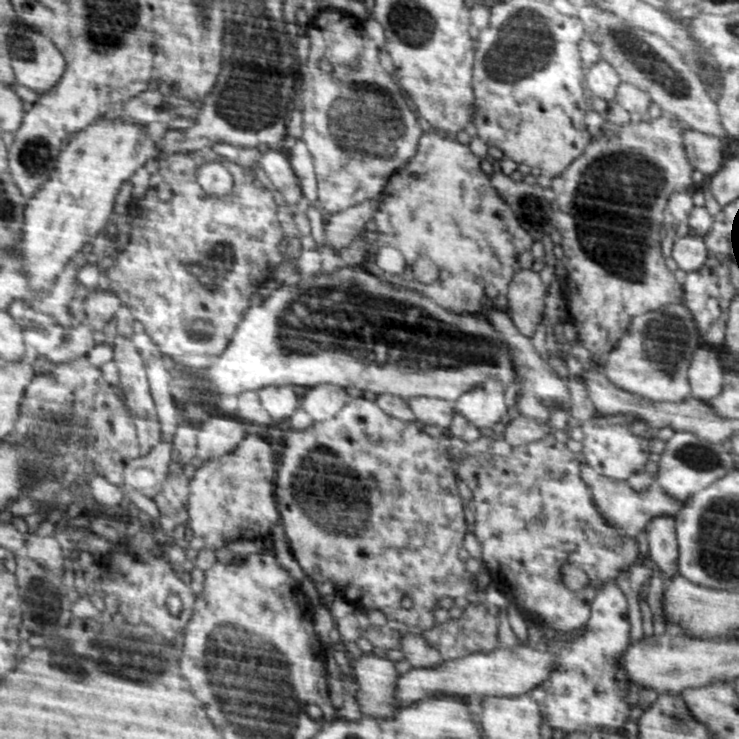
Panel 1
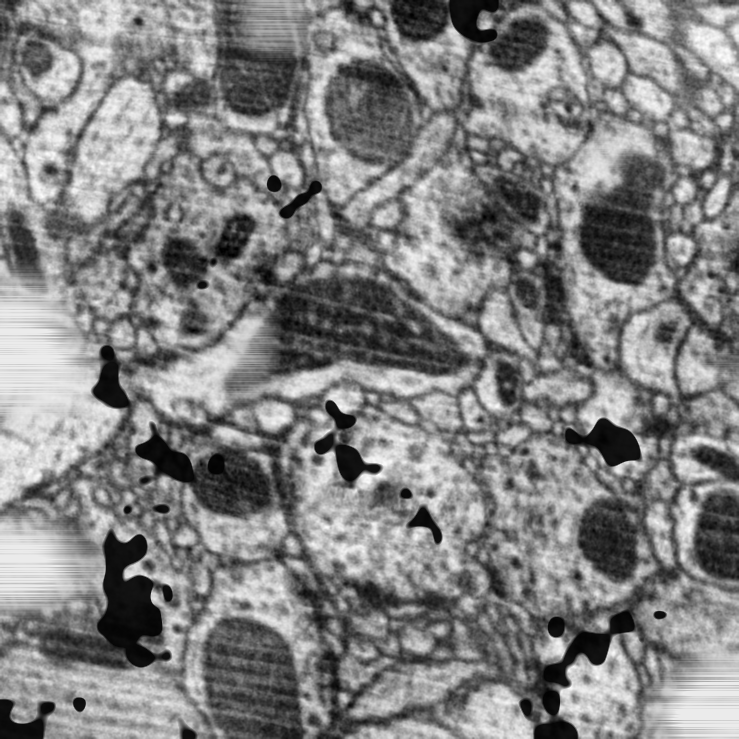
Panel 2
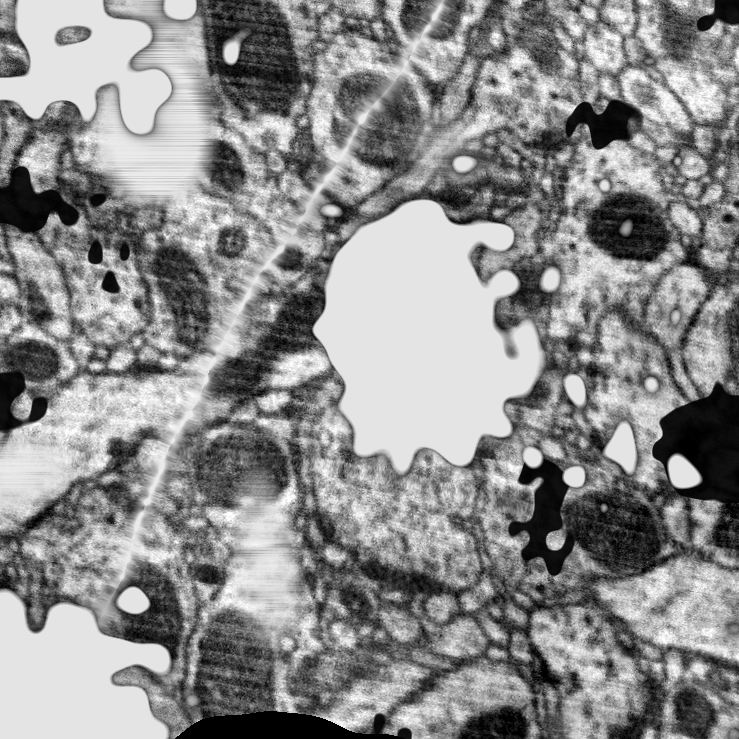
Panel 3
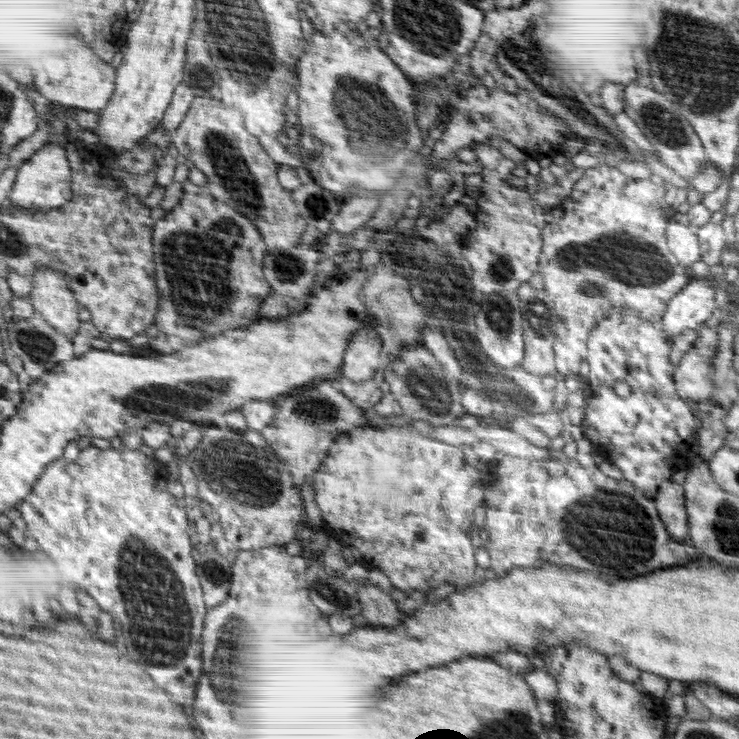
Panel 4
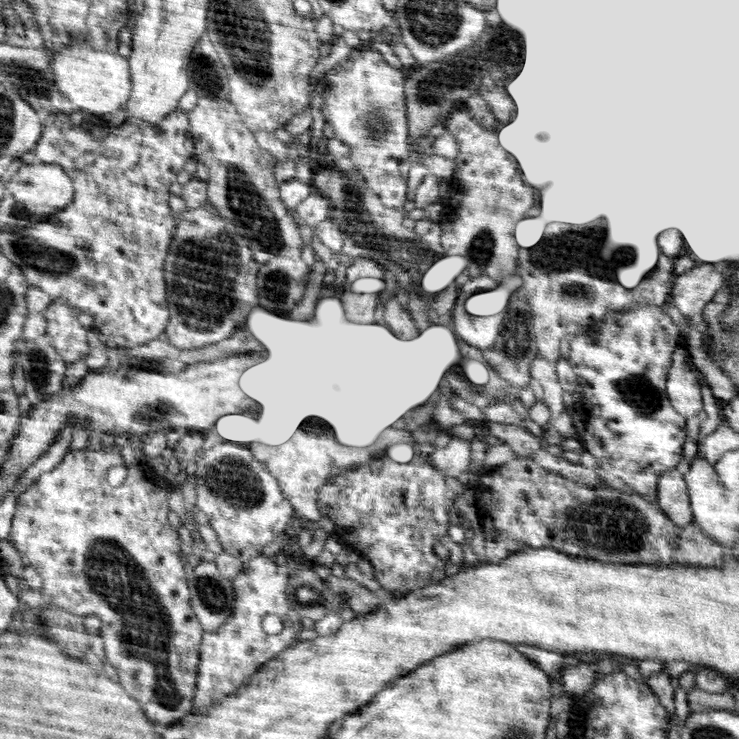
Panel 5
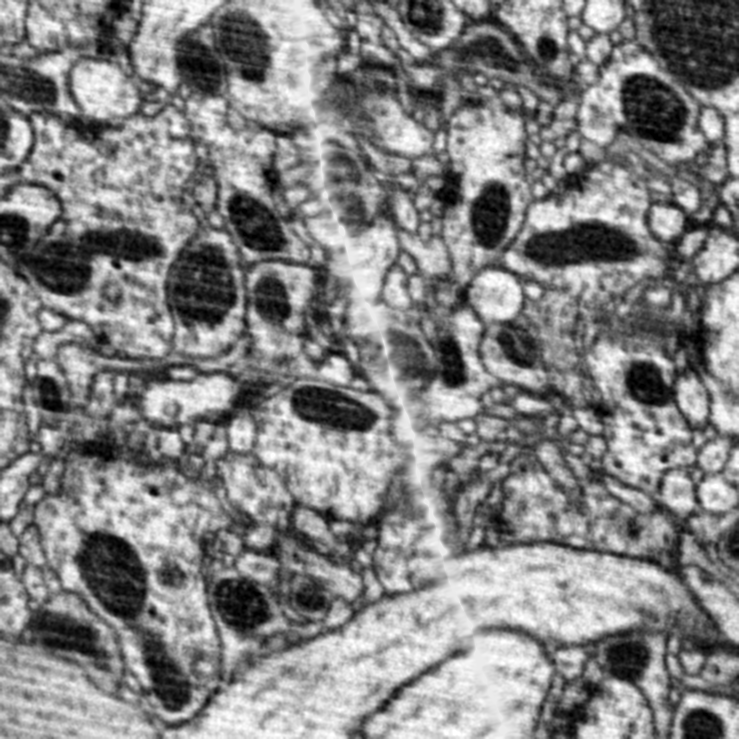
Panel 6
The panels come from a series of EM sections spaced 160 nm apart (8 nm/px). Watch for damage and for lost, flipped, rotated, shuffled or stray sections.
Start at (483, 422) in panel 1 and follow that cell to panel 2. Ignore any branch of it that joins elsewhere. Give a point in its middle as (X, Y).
(500, 388)

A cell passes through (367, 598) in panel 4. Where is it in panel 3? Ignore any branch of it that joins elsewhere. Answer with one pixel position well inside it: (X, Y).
(397, 622)

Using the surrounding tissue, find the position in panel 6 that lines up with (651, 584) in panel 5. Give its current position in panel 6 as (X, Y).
(645, 574)

